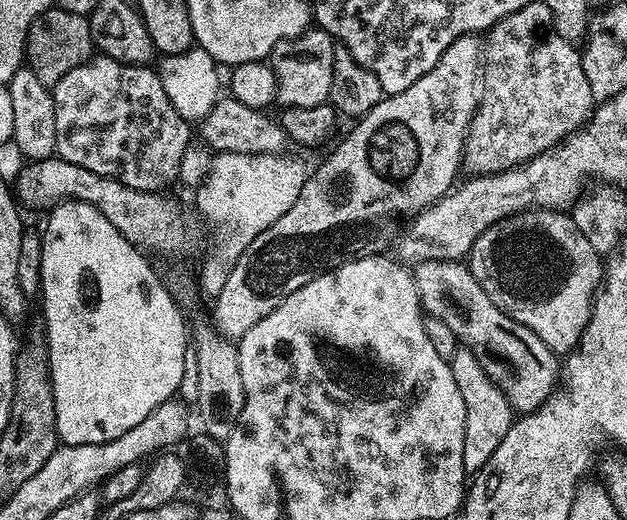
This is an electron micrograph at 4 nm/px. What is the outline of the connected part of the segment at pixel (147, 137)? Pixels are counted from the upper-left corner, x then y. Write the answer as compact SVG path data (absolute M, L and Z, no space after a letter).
M95 55L92 56L91 60L81 63L81 67L73 67L73 71L69 71L69 75L63 75L51 89L51 98L53 99L53 119L57 123L55 151L61 159L65 159L69 163L77 163L77 167L85 167L85 171L93 171L97 175L117 177L129 187L146 193L158 193L166 190L168 188L166 185L176 184L180 180L179 168L181 167L182 156L185 155L187 146L192 144L193 129L189 122L178 113L177 108L173 107L168 95L165 95L161 79L154 68L143 65L126 65L112 57Z

